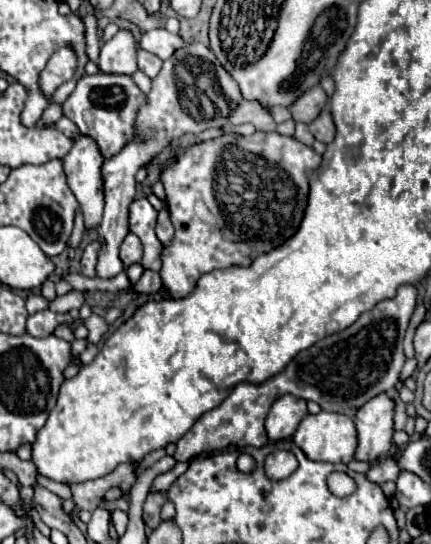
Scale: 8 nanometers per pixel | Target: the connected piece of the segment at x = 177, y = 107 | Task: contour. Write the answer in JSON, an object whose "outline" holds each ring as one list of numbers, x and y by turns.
{"outline":[[190,42,188,46,176,50,162,66,158,76,152,80,152,92,148,94,148,104,144,104,138,112,136,120,136,138,126,144,126,148,114,158,106,160,102,166,104,180,104,218,98,226,98,234,102,240,102,250,98,256,98,276,112,278,124,270,118,248,128,234,128,206,136,194,136,172,146,162,150,162,156,154,162,152,172,140,182,134,200,134,208,128,234,126,250,122,258,128,258,132,276,132,276,122,268,114,264,106,258,102,248,102,242,98,238,84,230,78,230,74,220,66,216,56,208,46,198,42]]}

